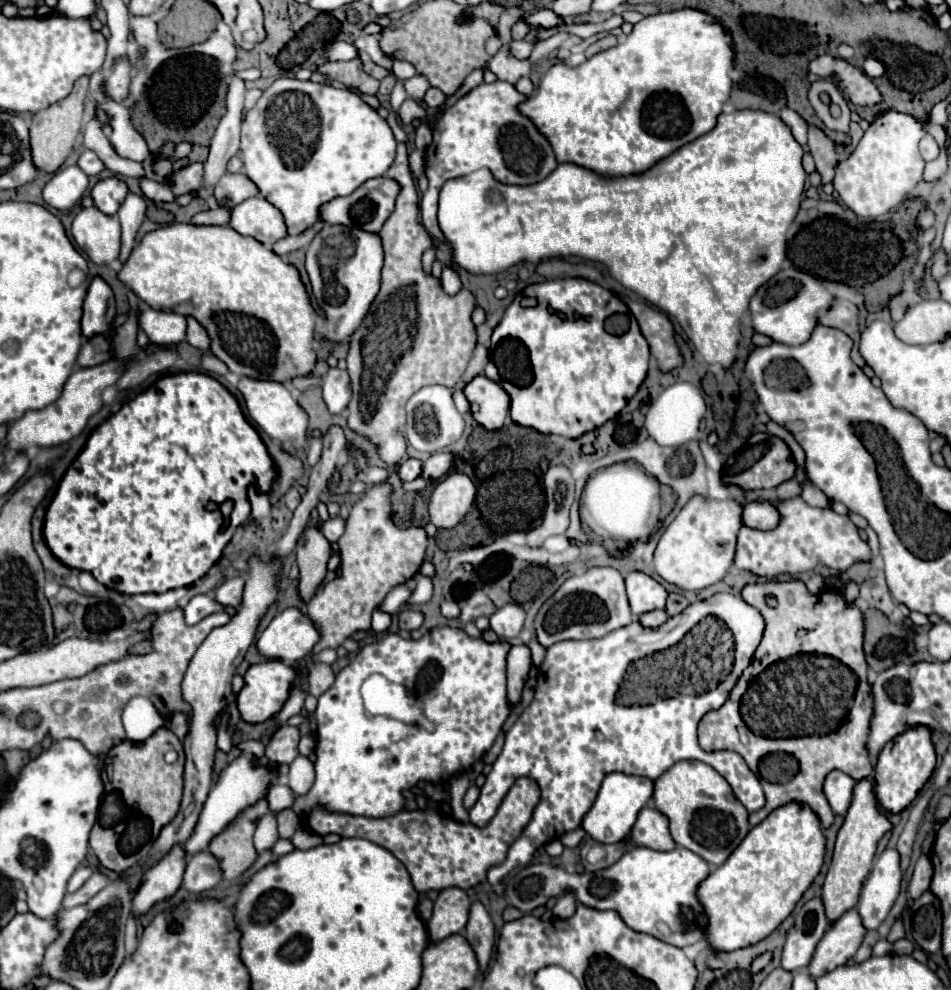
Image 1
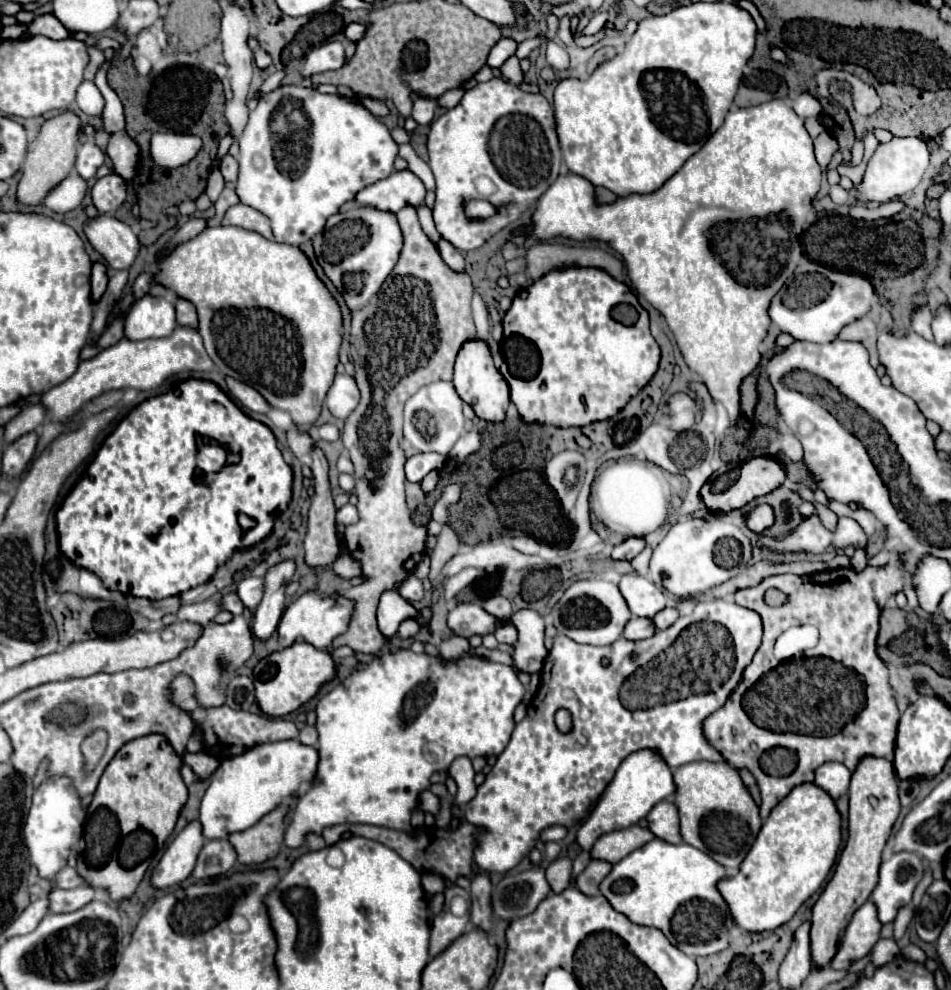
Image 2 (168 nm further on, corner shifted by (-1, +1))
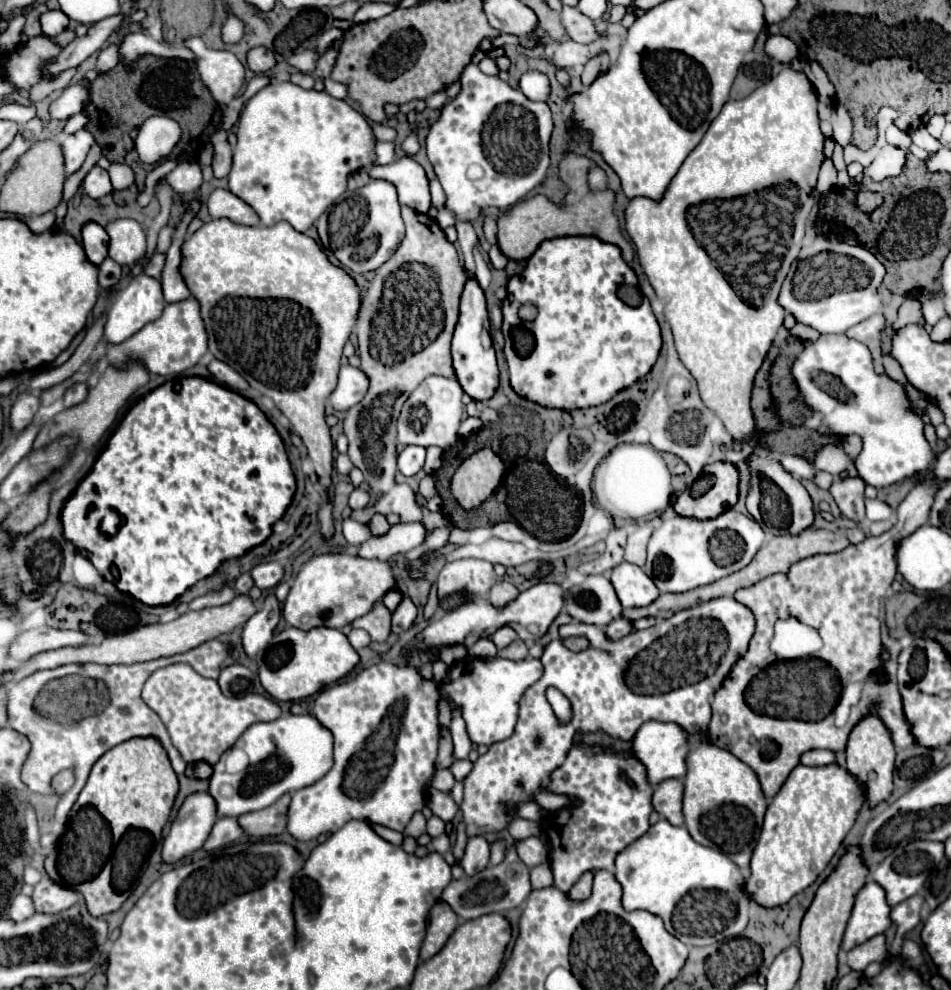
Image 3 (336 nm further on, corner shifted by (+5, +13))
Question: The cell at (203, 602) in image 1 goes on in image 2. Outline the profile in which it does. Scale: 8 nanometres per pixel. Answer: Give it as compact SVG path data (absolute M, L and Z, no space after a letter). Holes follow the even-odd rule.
M228 593L228 595L224 595L224 597L220 599L220 609L222 609L222 611L230 611L232 615L240 615L242 609L244 609L244 605L242 605L242 601L238 599L236 593Z

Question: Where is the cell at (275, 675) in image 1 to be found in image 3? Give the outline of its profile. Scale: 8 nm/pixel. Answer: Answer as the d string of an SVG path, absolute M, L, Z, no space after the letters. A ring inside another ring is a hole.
M286 627L280 631L280 635L274 635L260 661L260 681L266 693L276 701L300 701L350 675L358 663L360 655L340 629L316 627L302 631L296 627Z

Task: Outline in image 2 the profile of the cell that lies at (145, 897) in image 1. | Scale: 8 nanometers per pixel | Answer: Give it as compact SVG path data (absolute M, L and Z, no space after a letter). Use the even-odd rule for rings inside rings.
M198 821L184 827L176 839L168 845L160 863L152 871L152 887L168 889L190 877L198 851L204 845L202 827Z

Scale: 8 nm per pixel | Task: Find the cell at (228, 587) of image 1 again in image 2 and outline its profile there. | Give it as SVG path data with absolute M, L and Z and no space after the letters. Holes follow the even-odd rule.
M246 577L236 585L236 595L248 607L250 611L256 609L256 605L262 599L262 579L260 577Z

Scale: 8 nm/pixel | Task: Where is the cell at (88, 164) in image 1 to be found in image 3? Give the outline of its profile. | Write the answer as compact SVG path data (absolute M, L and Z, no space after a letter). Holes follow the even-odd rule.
M80 129L80 131L76 131L72 135L66 135L66 137L60 139L66 175L72 175L72 173L76 173L82 167L82 163L86 159L86 153L88 153L88 149L92 145L94 145L94 137L86 129Z

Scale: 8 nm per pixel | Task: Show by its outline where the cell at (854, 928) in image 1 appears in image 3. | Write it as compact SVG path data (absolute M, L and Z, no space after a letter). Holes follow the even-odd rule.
M868 881L856 893L856 903L842 939L842 949L850 951L874 935L886 933L886 929L892 925L890 911L892 909L886 903L884 889L876 881Z

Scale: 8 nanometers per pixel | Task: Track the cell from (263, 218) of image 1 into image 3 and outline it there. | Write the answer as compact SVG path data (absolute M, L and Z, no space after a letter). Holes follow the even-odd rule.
M228 189L212 191L208 199L208 213L212 215L212 219L230 219L232 223L240 225L260 225L260 219L254 209Z

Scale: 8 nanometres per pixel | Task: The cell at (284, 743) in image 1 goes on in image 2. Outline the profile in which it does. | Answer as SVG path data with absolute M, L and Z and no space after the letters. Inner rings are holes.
M176 677L172 681L172 695L174 695L174 703L180 705L182 709L190 711L194 721L200 727L200 735L204 739L204 751L218 757L218 759L228 759L234 755L244 753L244 749L250 749L254 745L260 743L276 743L282 739L296 739L298 737L298 729L292 721L284 721L284 719L268 719L262 715L252 715L248 711L234 711L228 705L216 707L216 709L202 709L196 703L194 697L194 685L190 681L190 677Z

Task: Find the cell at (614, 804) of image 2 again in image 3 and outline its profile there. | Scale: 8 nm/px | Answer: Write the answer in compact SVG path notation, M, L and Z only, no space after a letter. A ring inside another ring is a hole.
M648 721L634 735L632 751L646 765L648 781L652 785L656 785L656 783L670 779L670 777L676 777L676 779L686 777L686 755L692 751L692 743L688 739L688 731L684 731L682 727L676 727L676 723Z

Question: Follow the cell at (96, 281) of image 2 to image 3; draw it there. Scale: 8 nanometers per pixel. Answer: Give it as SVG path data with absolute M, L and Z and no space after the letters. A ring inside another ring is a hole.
M90 221L82 227L82 245L88 259L94 265L100 265L108 255L108 233L102 225Z

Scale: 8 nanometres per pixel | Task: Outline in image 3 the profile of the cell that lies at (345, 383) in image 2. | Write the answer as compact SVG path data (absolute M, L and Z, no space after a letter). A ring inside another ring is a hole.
M352 365L340 367L340 377L338 377L338 387L330 395L330 403L336 411L348 411L360 399L364 399L368 391L368 377L364 375L362 369L356 369Z

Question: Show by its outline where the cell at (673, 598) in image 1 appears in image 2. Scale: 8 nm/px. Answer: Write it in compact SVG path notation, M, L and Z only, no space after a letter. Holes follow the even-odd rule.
M676 605L664 607L660 613L654 615L654 625L656 625L656 629L666 629L666 627L670 627L670 625L678 619L678 615L680 615L680 607L676 607Z

